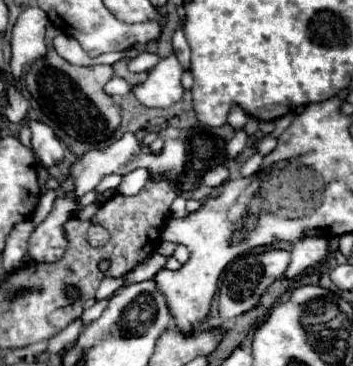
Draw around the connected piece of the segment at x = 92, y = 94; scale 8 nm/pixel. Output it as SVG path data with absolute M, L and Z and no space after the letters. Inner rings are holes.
M48 37L48 55L44 57L44 61L36 61L30 67L26 87L40 103L42 111L54 123L58 123L70 137L88 143L98 143L112 137L112 133L120 125L120 109L114 105L112 97L104 93L104 83L108 79L112 79L110 65L96 65L96 67L72 65L56 53Z

